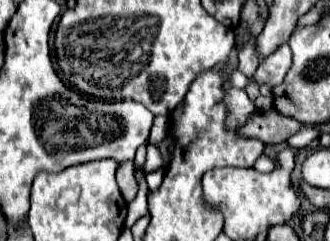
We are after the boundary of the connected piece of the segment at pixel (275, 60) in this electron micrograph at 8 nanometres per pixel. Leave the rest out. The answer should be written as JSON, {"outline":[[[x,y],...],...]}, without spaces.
{"outline":[[[284,43],[274,53],[270,53],[268,57],[264,57],[260,61],[260,65],[258,65],[256,73],[254,73],[254,79],[258,83],[276,87],[276,85],[280,85],[280,81],[284,81],[290,65],[292,65],[292,51]]]}

